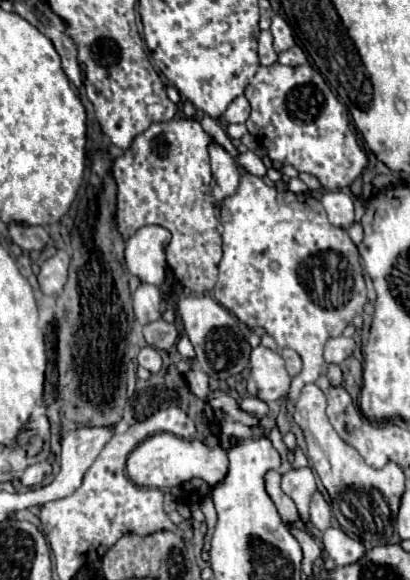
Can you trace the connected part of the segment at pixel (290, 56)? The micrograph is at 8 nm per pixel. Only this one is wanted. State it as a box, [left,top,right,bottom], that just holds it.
[279,45,307,67]

